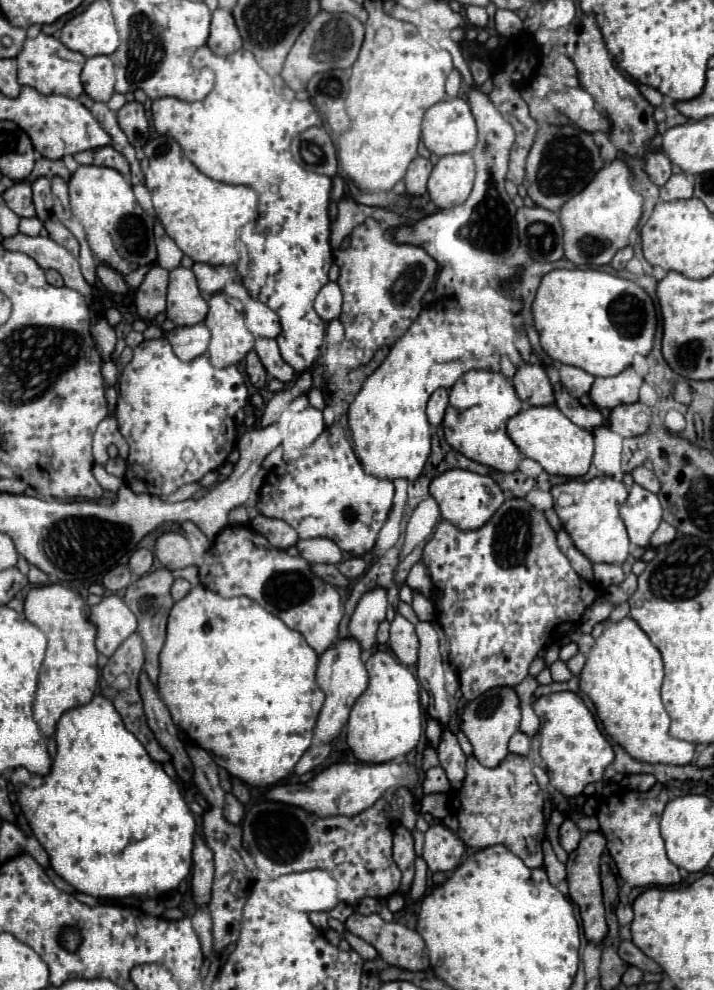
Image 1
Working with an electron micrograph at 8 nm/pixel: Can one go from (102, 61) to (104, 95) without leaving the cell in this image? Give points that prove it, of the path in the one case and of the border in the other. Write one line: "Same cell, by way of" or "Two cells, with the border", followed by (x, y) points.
Same cell, by way of (94, 67)

